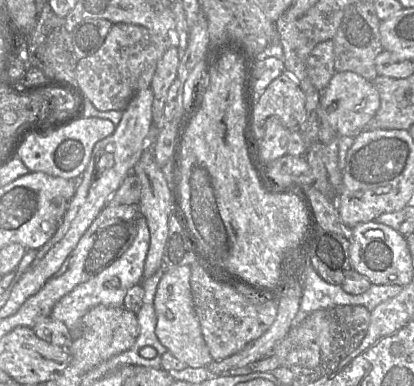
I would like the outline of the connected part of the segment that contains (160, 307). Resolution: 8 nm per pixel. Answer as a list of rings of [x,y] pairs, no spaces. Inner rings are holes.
[[[184,265],[164,272],[154,298],[157,315],[155,333],[159,341],[174,357],[189,367],[200,368],[208,366],[213,358],[203,337],[197,318],[190,285],[191,267]]]

